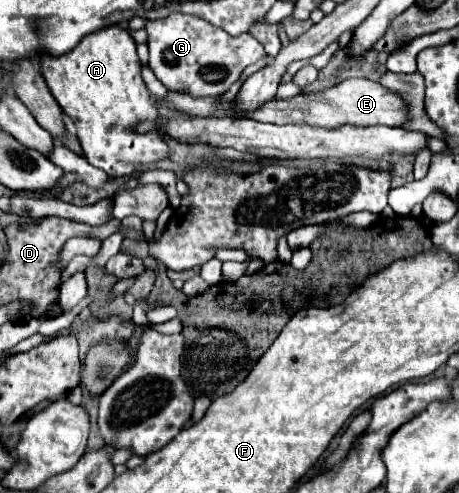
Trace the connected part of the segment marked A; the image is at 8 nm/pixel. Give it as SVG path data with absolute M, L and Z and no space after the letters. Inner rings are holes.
M110 25L86 35L64 55L54 57L42 53L38 61L50 93L62 111L72 117L90 165L102 169L110 177L120 177L129 176L136 165L156 164L168 157L168 145L158 131L144 135L132 131L138 121L152 121L158 117L158 109L140 77L136 43L120 25Z

